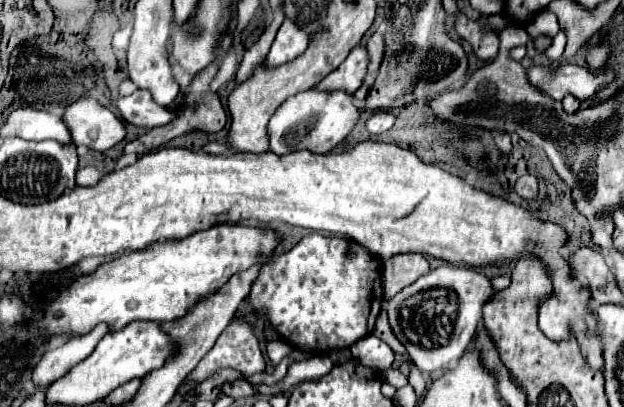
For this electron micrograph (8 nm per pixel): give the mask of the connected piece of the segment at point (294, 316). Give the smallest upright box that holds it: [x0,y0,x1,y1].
[249,234,383,354]

